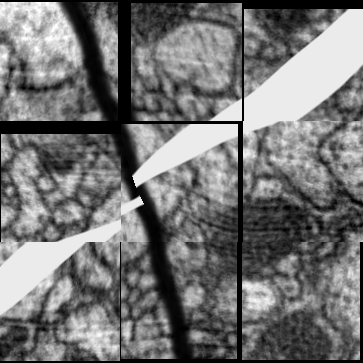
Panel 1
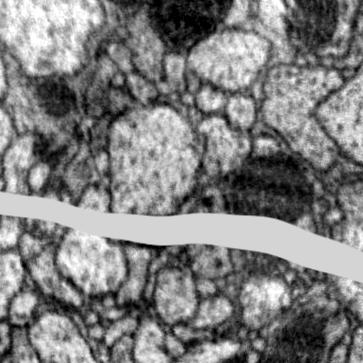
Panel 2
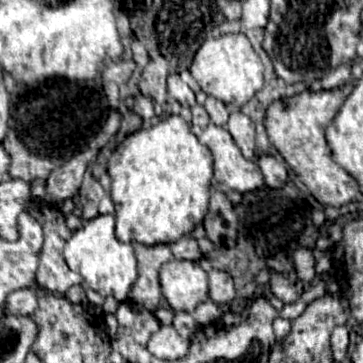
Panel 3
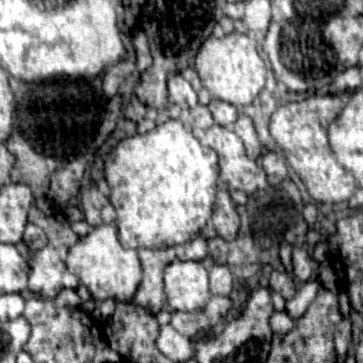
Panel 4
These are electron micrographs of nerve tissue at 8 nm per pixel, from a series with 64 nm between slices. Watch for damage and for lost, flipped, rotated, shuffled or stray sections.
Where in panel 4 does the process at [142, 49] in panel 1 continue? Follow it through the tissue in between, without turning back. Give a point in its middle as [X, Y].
[179, 91]

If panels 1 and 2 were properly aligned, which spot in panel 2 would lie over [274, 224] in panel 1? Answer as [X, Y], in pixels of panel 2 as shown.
[277, 178]

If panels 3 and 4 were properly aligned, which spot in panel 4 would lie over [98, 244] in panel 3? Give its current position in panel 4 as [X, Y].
[100, 247]

